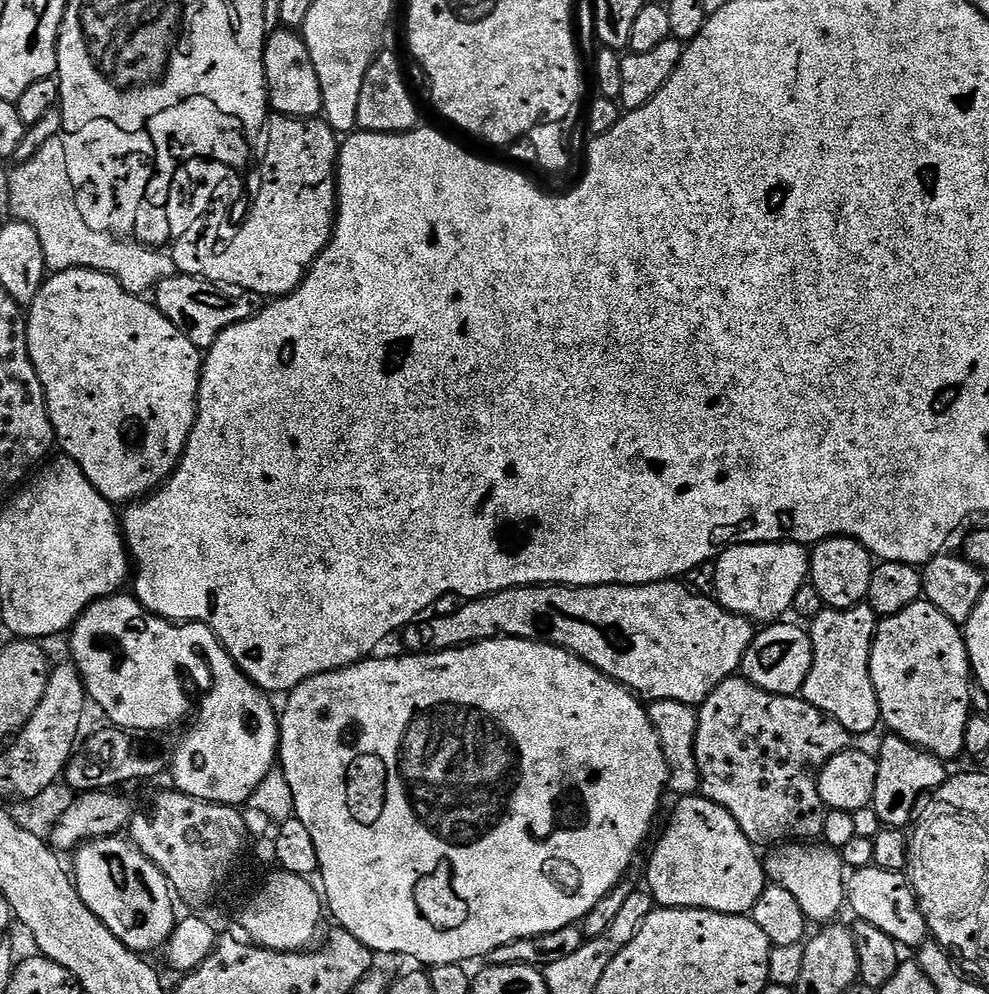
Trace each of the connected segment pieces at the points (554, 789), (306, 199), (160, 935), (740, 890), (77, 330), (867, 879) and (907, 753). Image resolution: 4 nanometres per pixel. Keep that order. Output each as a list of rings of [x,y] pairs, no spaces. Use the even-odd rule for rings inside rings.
[[[500,636],[496,640],[483,640],[477,644],[467,644],[464,648],[451,648],[445,652],[426,652],[423,654],[404,654],[399,660],[392,656],[389,660],[376,660],[369,658],[361,660],[359,664],[351,664],[348,668],[339,668],[333,672],[323,672],[314,678],[304,680],[298,687],[287,693],[284,704],[284,712],[279,713],[280,746],[278,749],[278,764],[282,769],[290,790],[293,791],[293,806],[295,819],[310,830],[314,837],[314,846],[318,850],[318,862],[320,871],[318,880],[324,883],[322,896],[326,901],[327,911],[336,915],[336,920],[343,931],[354,934],[358,942],[362,942],[373,953],[397,952],[400,956],[413,956],[420,966],[435,966],[437,964],[464,964],[468,960],[487,958],[495,948],[501,948],[512,944],[516,940],[530,940],[537,936],[549,936],[551,932],[557,932],[563,928],[579,925],[602,898],[606,898],[625,879],[628,867],[636,860],[648,831],[652,828],[652,819],[660,808],[660,799],[668,788],[668,767],[666,758],[662,754],[662,746],[658,734],[648,717],[647,707],[642,703],[641,697],[611,680],[606,674],[602,674],[594,666],[590,666],[582,658],[578,658],[573,652],[559,648],[553,644],[546,644],[543,640],[519,640],[513,636]]]
[[[279,114],[269,115],[262,136],[268,148],[268,160],[262,162],[264,189],[260,192],[256,212],[252,212],[248,219],[248,228],[236,236],[236,244],[232,244],[232,248],[228,248],[220,260],[208,260],[208,264],[200,264],[200,269],[204,279],[213,280],[215,284],[233,284],[262,298],[279,298],[293,292],[303,282],[312,263],[322,255],[334,235],[338,207],[338,136],[323,118],[297,118]]]
[[[109,836],[103,840],[90,840],[75,849],[76,872],[74,868],[74,883],[82,902],[99,918],[104,925],[125,944],[131,952],[149,954],[155,950],[163,949],[170,934],[176,928],[178,913],[172,905],[174,893],[168,879],[138,850],[131,839],[120,836]]]
[[[703,794],[683,797],[648,862],[647,891],[661,908],[701,908],[727,916],[751,913],[766,886],[757,845],[742,834],[735,818]]]
[[[71,268],[65,272],[51,273],[26,312],[28,353],[44,387],[44,397],[48,403],[48,421],[56,431],[56,444],[64,447],[61,448],[63,455],[69,456],[80,467],[82,474],[86,474],[88,481],[116,506],[139,501],[163,485],[180,465],[184,447],[196,421],[196,399],[200,393],[202,367],[201,349],[196,348],[194,342],[190,342],[190,338],[186,338],[186,334],[182,334],[178,326],[174,326],[174,322],[164,317],[156,309],[155,303],[148,301],[147,304],[146,301],[144,296],[135,296],[127,292],[113,276],[104,272],[95,272],[89,268]]]
[[[875,866],[855,869],[847,877],[846,904],[857,917],[857,921],[877,927],[883,934],[905,948],[919,950],[929,943],[928,923],[920,909],[916,891],[904,872],[891,872]]]
[[[888,734],[885,737],[876,756],[878,778],[874,782],[870,807],[877,812],[881,825],[907,829],[913,823],[914,813],[921,801],[937,788],[942,787],[945,780],[949,779],[950,772],[944,769],[947,768],[945,761],[931,756],[918,745],[911,744],[909,740],[904,740],[895,734]],[[916,803],[918,803],[917,808]],[[912,811],[914,811],[913,816]]]

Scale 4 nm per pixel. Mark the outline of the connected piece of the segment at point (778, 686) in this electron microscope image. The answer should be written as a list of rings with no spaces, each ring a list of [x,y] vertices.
[[[772,622],[757,631],[744,655],[742,675],[754,686],[775,696],[800,696],[812,665],[812,637],[798,625],[784,623]]]

